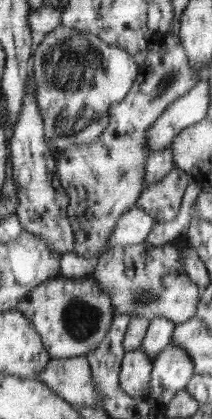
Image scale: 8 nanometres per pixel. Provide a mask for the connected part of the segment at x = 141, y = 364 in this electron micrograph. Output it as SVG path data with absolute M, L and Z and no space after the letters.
M139 348L125 352L124 361L121 363L118 377L119 388L140 402L144 398L144 388L150 381L152 361L148 353Z

